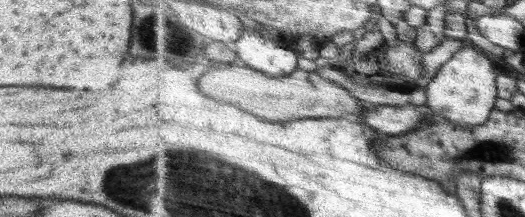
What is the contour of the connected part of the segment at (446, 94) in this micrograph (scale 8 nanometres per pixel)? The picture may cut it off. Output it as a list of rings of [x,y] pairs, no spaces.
[[[466,42],[463,51],[455,55],[433,79],[427,87],[428,105],[432,112],[457,125],[471,129],[485,125],[491,119],[493,111],[497,108],[499,100],[499,80],[497,80],[495,61],[485,54],[485,51],[475,45]]]

